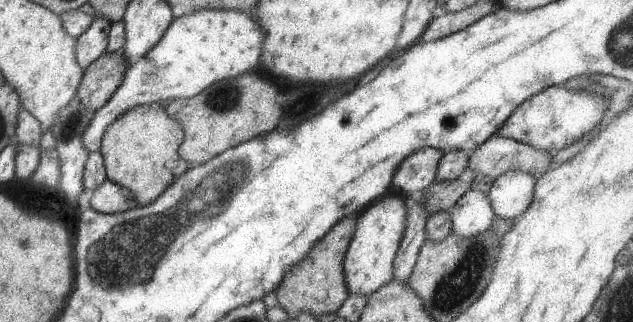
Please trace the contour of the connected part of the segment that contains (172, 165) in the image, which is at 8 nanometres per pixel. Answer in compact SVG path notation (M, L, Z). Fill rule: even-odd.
M160 103L143 104L123 112L102 135L100 151L107 178L132 191L137 202L135 206L151 203L192 166L179 155L184 137L178 119L168 116Z

